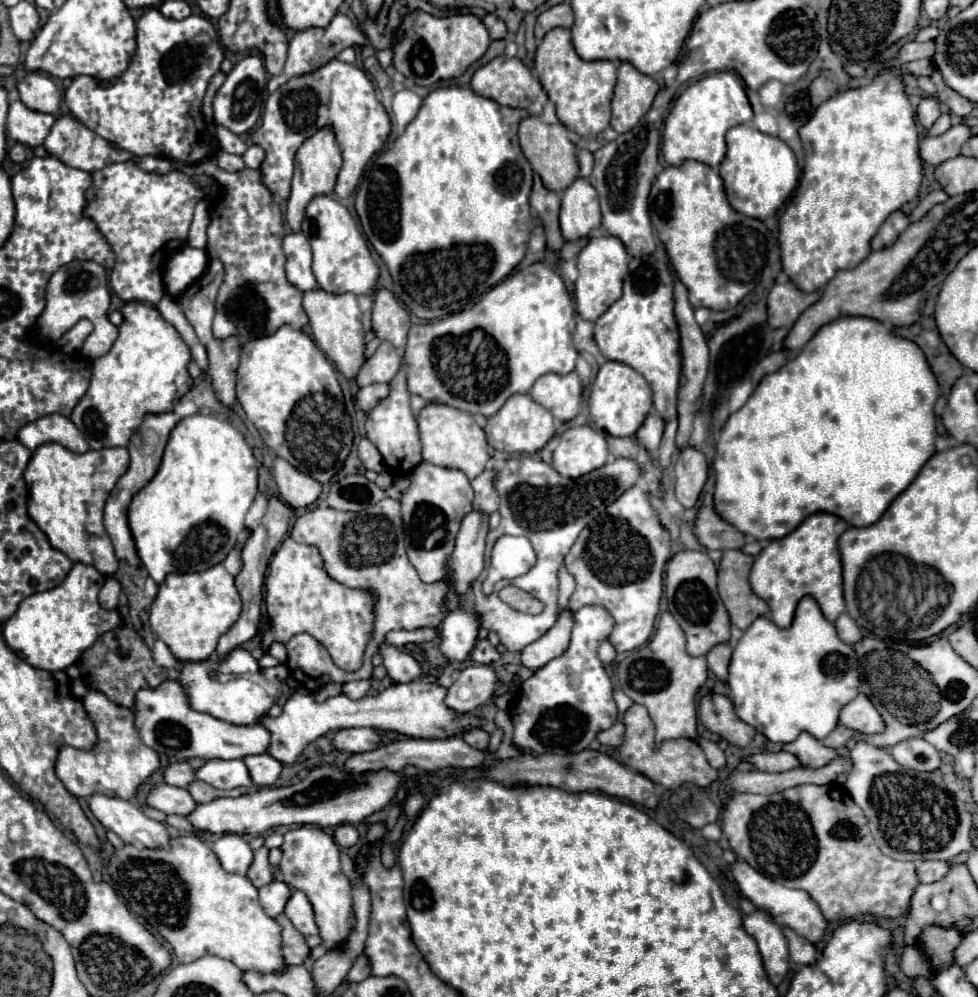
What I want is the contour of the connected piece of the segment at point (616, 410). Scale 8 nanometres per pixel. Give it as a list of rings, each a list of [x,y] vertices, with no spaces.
[[[605,362],[599,368],[589,396],[589,410],[595,426],[603,428],[611,436],[619,436],[619,438],[633,436],[643,424],[651,406],[653,406],[651,388],[643,380],[643,376],[635,372],[631,366],[623,362]]]

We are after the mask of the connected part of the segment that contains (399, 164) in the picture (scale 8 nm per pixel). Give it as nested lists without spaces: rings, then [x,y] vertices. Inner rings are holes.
[[[447,86],[447,88],[437,88],[433,90],[421,104],[419,114],[415,120],[405,128],[405,132],[395,140],[395,144],[379,154],[375,162],[365,170],[363,180],[357,188],[357,214],[363,226],[365,236],[373,244],[373,248],[379,252],[383,262],[389,268],[389,274],[393,278],[393,294],[417,316],[425,320],[435,320],[441,316],[447,316],[451,312],[463,310],[471,302],[471,298],[483,294],[487,288],[499,284],[505,276],[509,276],[517,264],[523,260],[531,236],[531,212],[529,212],[529,194],[533,188],[533,170],[527,158],[523,156],[519,148],[519,138],[517,138],[517,124],[521,118],[525,118],[527,112],[521,108],[507,108],[499,106],[491,98],[483,98],[475,94],[471,88],[461,88],[461,86]]]

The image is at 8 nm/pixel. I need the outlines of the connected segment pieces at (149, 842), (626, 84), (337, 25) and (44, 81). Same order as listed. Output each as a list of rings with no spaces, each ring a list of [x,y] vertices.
[[[91,794],[87,804],[103,828],[113,830],[125,844],[133,844],[137,848],[165,848],[169,844],[167,828],[161,822],[147,818],[129,800]]]
[[[623,62],[617,72],[611,126],[617,132],[629,132],[651,108],[657,90],[659,86],[651,76],[641,74],[633,64]]]
[[[337,14],[331,24],[327,28],[309,28],[305,32],[297,32],[295,38],[289,42],[289,52],[287,52],[287,62],[285,62],[285,68],[283,68],[283,74],[281,76],[275,76],[269,80],[267,84],[267,90],[269,92],[275,92],[275,88],[287,84],[289,78],[295,78],[295,76],[305,76],[321,66],[325,66],[329,60],[337,58],[337,54],[343,50],[343,48],[349,48],[349,46],[368,45],[368,40],[365,38],[365,34],[361,30],[357,30],[353,26],[353,22],[343,16],[343,14]]]
[[[29,72],[17,82],[17,90],[21,96],[21,102],[37,112],[57,114],[61,96],[57,94],[55,82],[41,72]]]

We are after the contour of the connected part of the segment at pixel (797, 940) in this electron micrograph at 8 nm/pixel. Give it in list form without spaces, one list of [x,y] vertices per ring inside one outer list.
[[[783,928],[783,934],[785,934],[787,942],[789,942],[789,956],[791,956],[793,962],[797,962],[797,964],[811,964],[811,962],[815,962],[817,950],[813,952],[815,946],[811,942],[807,942],[803,936],[797,936],[791,928]]]

